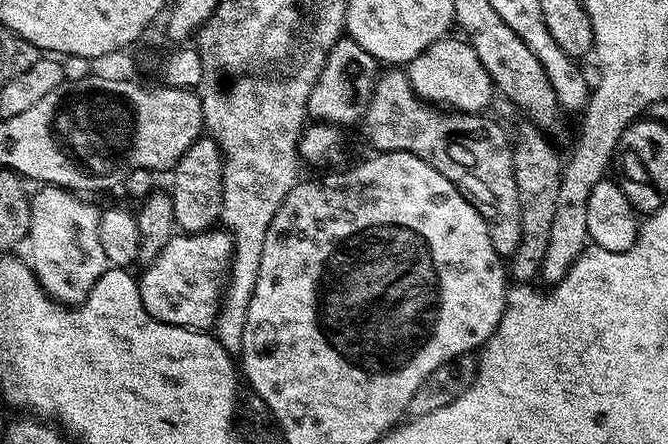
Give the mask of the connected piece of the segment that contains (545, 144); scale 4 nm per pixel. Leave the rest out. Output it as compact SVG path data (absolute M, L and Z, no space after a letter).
M531 122L514 132L512 146L512 165L514 182L518 186L518 206L520 207L520 225L522 242L518 250L510 257L510 276L516 282L535 281L540 267L546 258L546 246L550 246L550 222L554 222L554 210L558 207L558 190L562 171L562 156L556 153L544 131Z

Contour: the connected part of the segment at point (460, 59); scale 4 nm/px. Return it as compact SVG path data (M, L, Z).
M449 34L442 40L435 40L426 46L426 50L422 50L422 54L418 54L418 58L411 60L406 65L408 80L416 95L429 104L458 112L483 113L484 107L494 97L493 82L468 41L463 38L455 40L454 37Z

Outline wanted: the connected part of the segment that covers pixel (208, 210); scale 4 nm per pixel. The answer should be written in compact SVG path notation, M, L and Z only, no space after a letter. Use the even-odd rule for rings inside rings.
M204 134L182 154L176 167L171 169L172 188L170 195L174 202L174 218L181 233L207 232L217 227L222 210L222 174L224 159L220 148L211 136Z

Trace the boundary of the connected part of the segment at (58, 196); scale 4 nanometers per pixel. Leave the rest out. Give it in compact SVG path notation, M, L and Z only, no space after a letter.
M40 186L35 190L30 196L30 226L26 237L26 244L32 247L31 270L53 300L78 305L110 267L98 238L101 209L87 204L84 201L87 199L66 188Z

